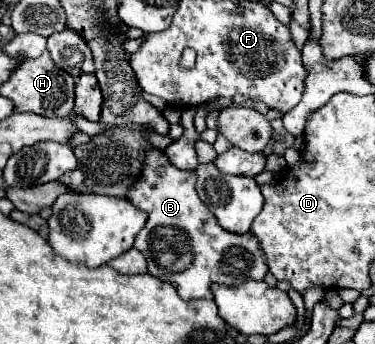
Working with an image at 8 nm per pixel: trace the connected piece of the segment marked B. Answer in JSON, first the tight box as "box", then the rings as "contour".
{"box":[126,149,268,299],"contour":[[[148,149],[142,161],[142,175],[130,187],[126,199],[148,213],[144,229],[134,247],[146,257],[148,273],[174,285],[182,299],[212,299],[210,285],[240,285],[248,279],[262,281],[268,267],[258,239],[250,235],[230,235],[216,223],[214,213],[200,201],[196,189],[196,171],[176,169],[158,149]]]}

